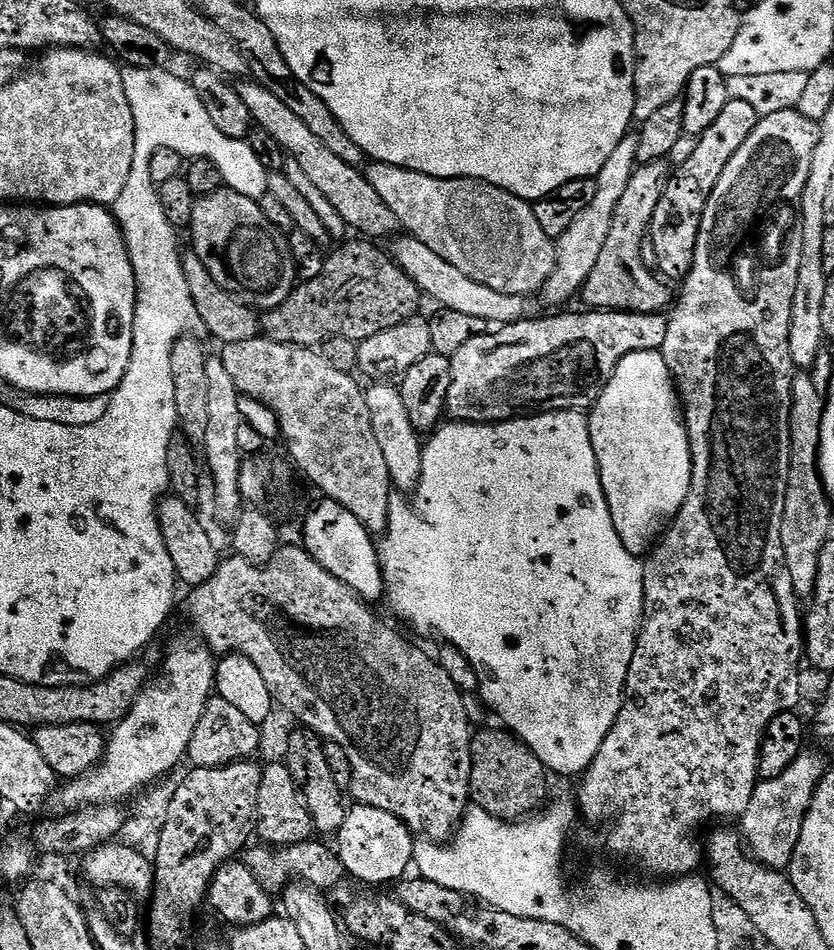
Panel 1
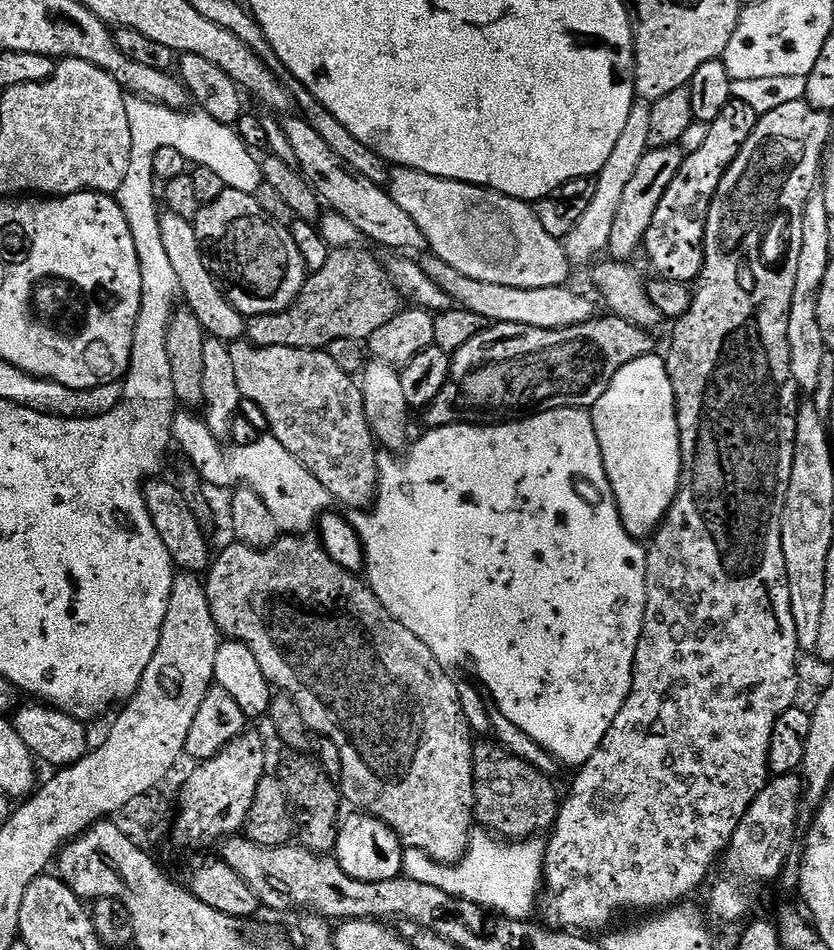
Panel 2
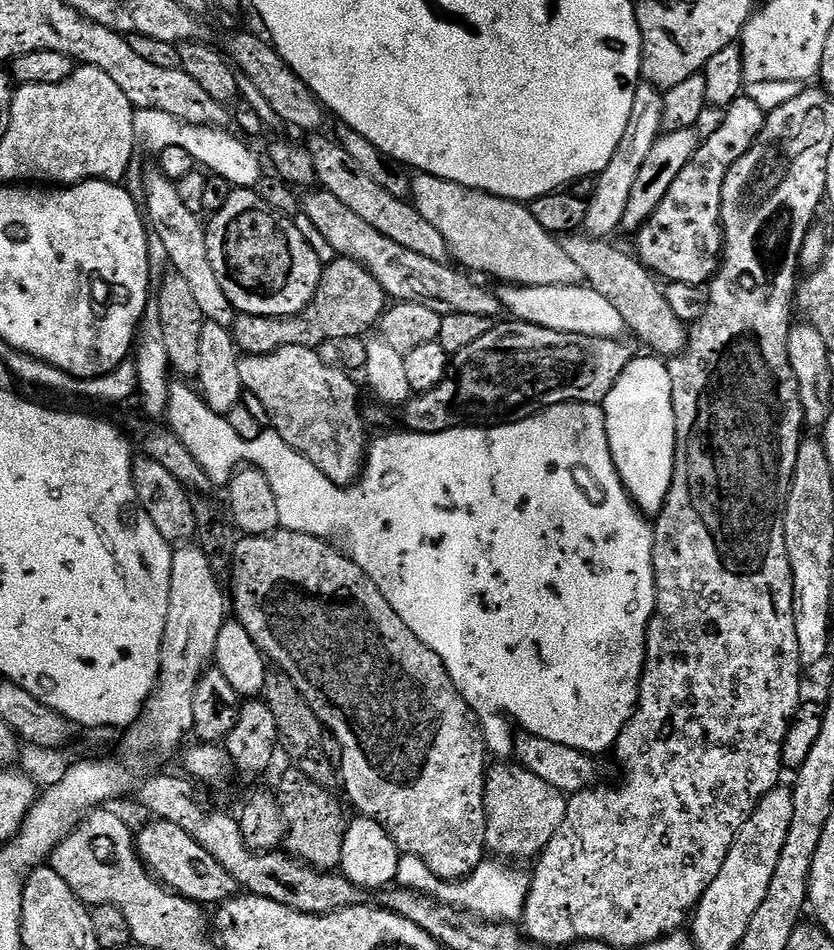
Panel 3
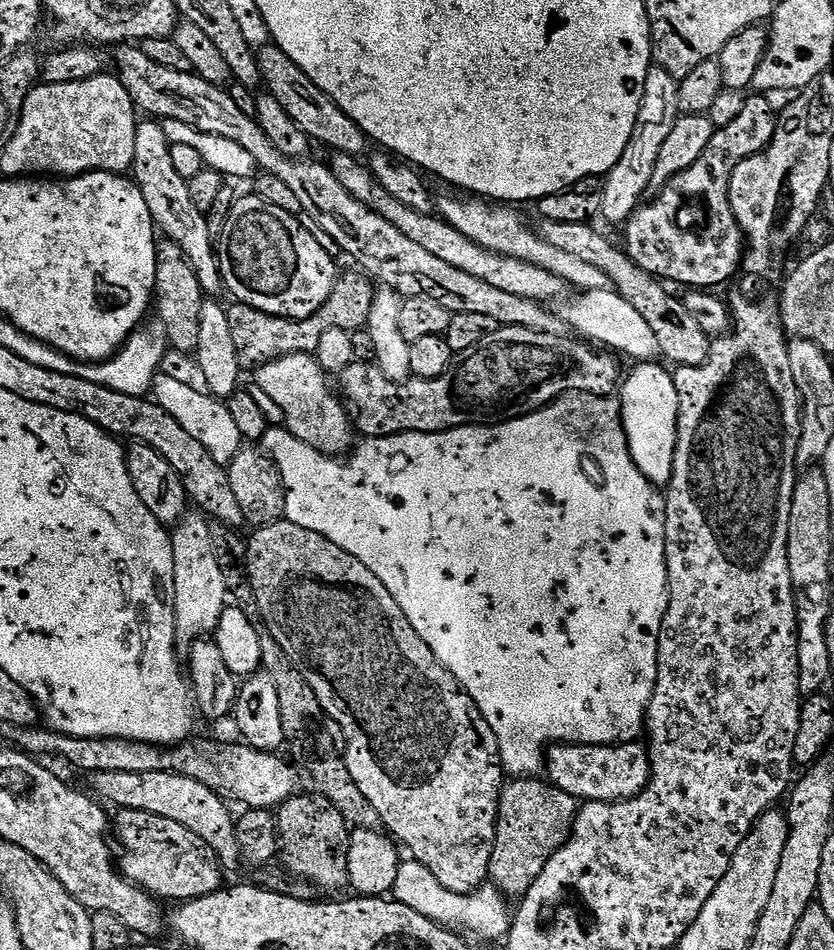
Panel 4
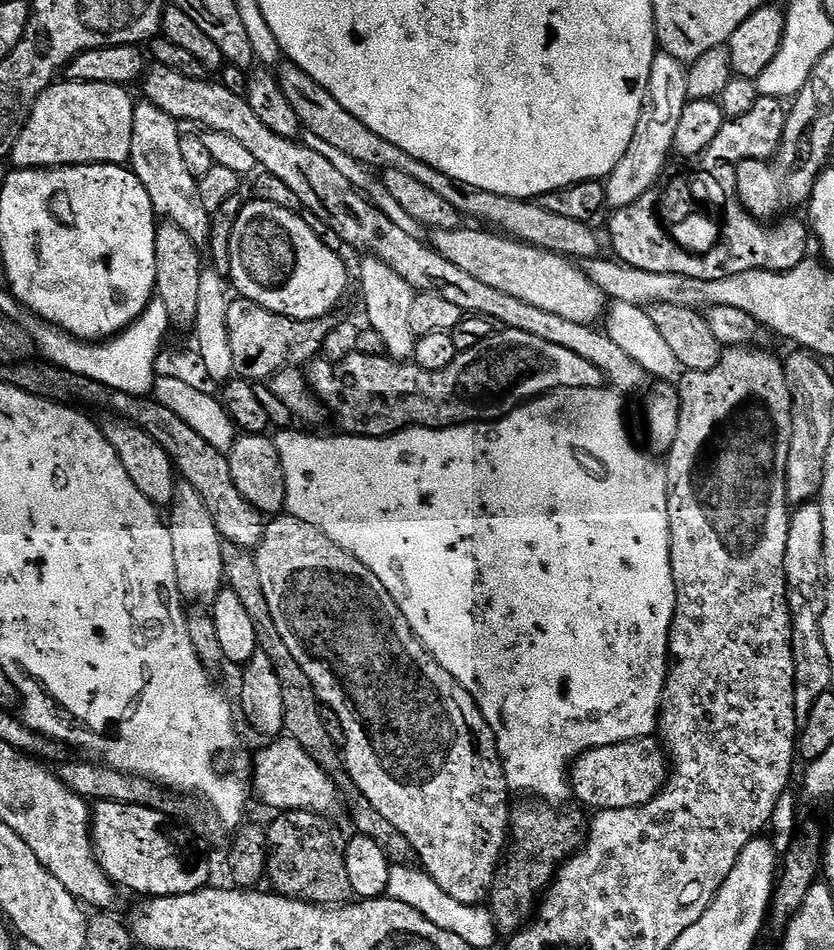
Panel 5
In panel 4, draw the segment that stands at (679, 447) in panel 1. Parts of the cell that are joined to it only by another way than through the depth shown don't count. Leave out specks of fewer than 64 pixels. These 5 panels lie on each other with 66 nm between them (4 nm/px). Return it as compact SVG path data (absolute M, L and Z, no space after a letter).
M640 362L633 372L623 377L618 392L620 417L624 423L624 434L628 439L628 450L638 470L649 484L667 485L672 479L676 430L678 428L678 390L671 371L659 368L656 362Z

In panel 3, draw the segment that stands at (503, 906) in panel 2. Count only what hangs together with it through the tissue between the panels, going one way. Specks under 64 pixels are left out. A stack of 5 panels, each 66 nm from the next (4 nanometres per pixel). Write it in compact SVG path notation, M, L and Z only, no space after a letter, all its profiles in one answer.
M404 854L400 857L396 880L401 888L409 888L415 892L433 896L443 904L464 908L468 912L474 912L476 915L484 917L485 920L516 922L523 917L530 883L529 877L523 876L516 868L519 867L509 866L496 858L485 858L467 878L443 880L438 874L434 874L434 870L430 870L430 866L422 858Z

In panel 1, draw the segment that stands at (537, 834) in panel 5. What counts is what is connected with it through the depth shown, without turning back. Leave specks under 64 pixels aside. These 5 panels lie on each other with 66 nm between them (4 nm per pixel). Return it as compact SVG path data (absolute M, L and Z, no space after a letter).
M488 728L485 732L477 731L473 735L471 799L494 818L520 821L544 808L549 799L549 769L525 746L519 736L500 728Z

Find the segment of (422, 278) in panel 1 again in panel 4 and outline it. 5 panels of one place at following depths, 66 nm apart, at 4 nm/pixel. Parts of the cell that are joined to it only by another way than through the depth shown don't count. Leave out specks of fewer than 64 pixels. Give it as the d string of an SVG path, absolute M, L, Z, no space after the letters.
M612 288L602 290L583 291L574 300L558 310L561 320L569 329L583 339L594 344L602 345L619 355L626 355L634 362L652 362L660 356L657 335L650 329L642 314L620 296Z

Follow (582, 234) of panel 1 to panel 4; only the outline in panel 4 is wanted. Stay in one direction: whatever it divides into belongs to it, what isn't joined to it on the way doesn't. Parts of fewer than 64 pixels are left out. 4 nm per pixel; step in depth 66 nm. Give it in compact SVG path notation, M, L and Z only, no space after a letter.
M654 66L646 74L644 97L642 106L638 110L634 134L626 150L622 150L622 158L618 158L616 165L603 177L604 193L600 216L608 219L610 223L623 225L645 199L644 192L649 191L650 178L654 174L654 162L658 162L658 154L666 142L666 137L669 136L670 130L674 130L676 119L682 115L678 106L679 89L677 77L673 76L667 68Z

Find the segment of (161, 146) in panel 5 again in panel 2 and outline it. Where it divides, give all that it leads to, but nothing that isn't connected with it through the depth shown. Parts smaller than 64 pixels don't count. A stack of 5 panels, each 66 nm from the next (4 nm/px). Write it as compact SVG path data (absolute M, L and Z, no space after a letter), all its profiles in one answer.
M165 211L160 218L162 244L166 246L166 254L170 257L174 274L178 274L180 296L183 303L202 322L205 333L211 339L225 342L243 340L246 336L246 317L234 307L224 296L220 283L210 274L204 259L204 251L200 249L195 223L178 214Z

